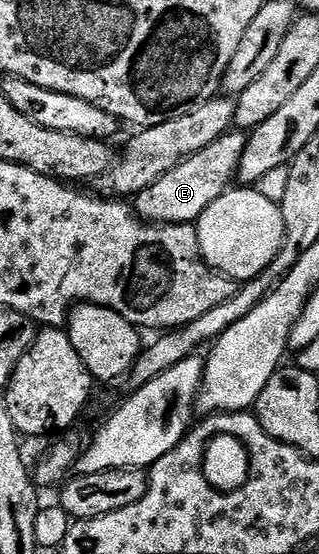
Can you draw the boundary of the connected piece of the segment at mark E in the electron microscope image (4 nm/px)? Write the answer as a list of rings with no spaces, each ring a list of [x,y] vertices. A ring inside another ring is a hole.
[[[232,129],[217,141],[213,141],[213,145],[201,149],[201,153],[197,153],[193,157],[181,161],[181,165],[169,169],[169,173],[165,173],[165,177],[157,177],[157,181],[153,181],[153,185],[149,185],[149,189],[141,189],[141,193],[134,196],[133,206],[136,215],[144,223],[194,224],[201,217],[201,213],[205,213],[205,209],[209,209],[209,205],[213,205],[213,201],[217,201],[217,197],[221,197],[236,182],[241,165],[241,153],[245,153],[247,138],[248,136],[244,132]]]

